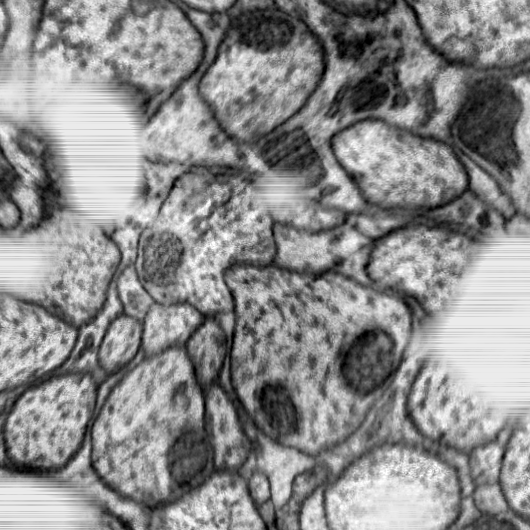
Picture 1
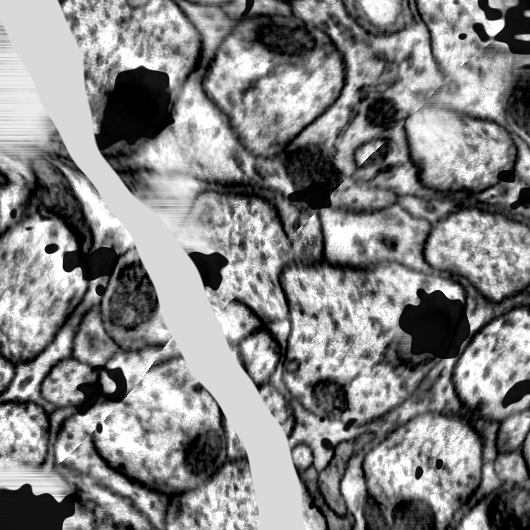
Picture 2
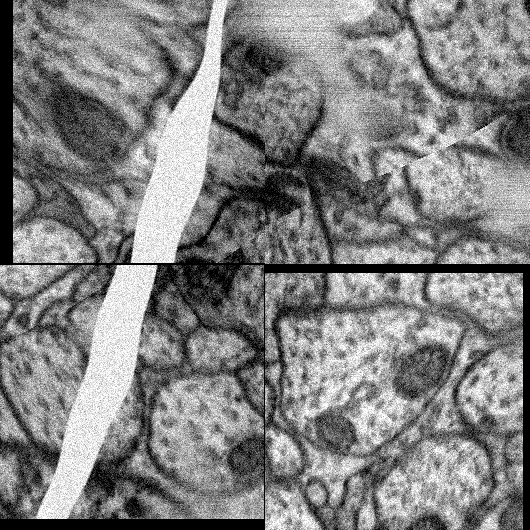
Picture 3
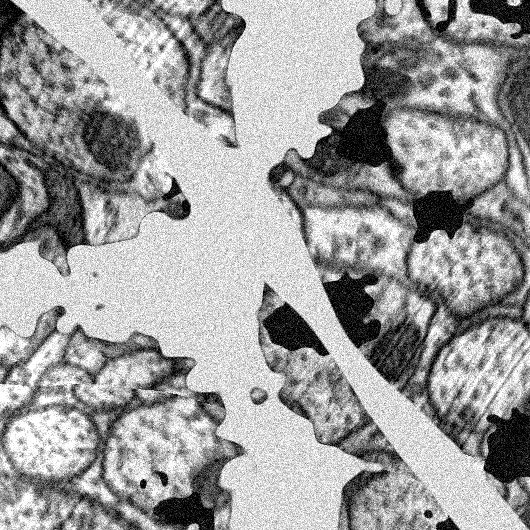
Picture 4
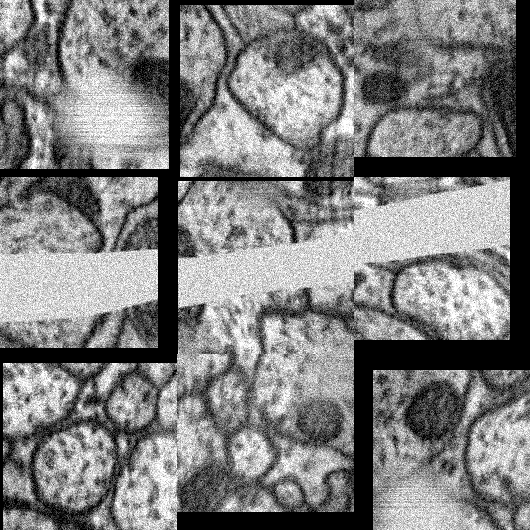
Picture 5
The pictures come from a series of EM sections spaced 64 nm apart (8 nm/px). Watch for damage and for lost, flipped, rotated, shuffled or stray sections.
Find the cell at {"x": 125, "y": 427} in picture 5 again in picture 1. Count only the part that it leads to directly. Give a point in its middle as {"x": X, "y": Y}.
{"x": 122, "y": 341}

